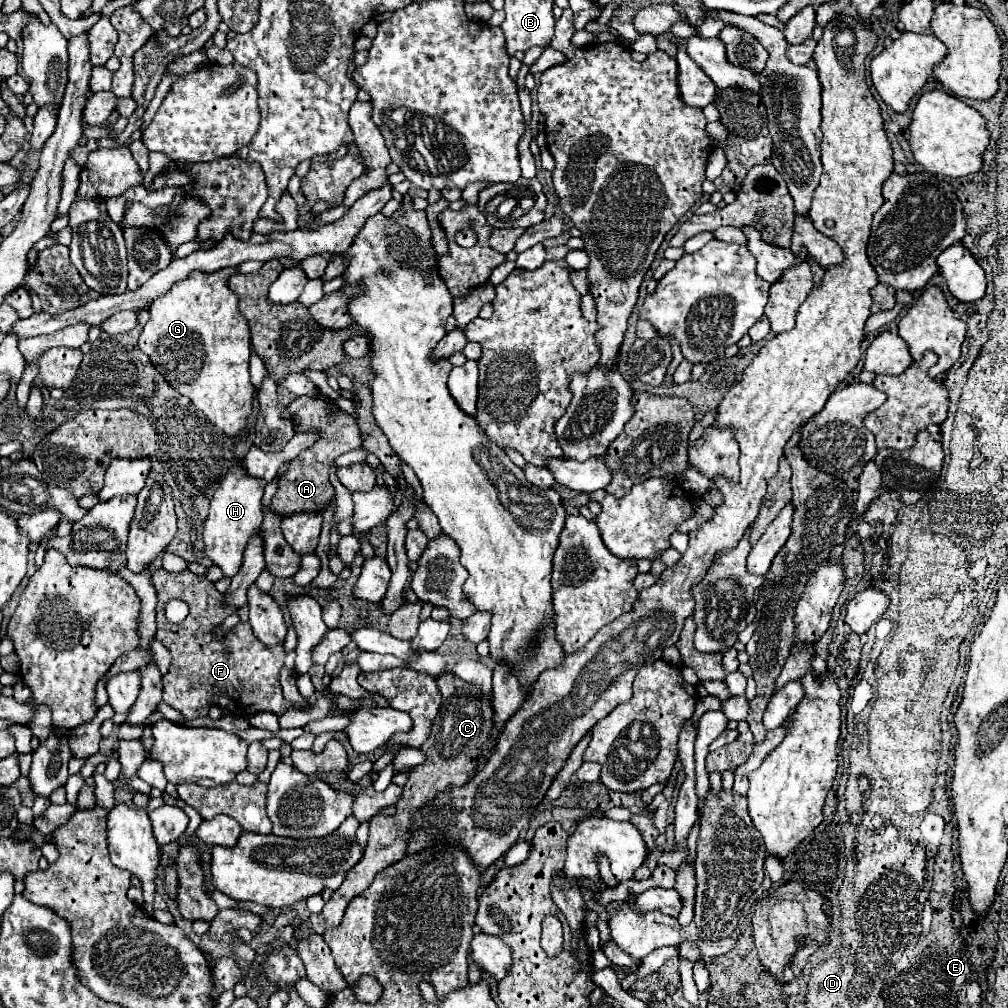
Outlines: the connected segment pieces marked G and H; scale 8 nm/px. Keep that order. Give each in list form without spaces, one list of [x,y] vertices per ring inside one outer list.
[[[222,268],[222,270],[210,272],[210,274],[206,274],[206,272],[192,272],[186,280],[172,284],[172,288],[170,288],[164,296],[158,296],[158,298],[152,302],[152,306],[150,306],[150,320],[148,320],[148,324],[144,326],[144,330],[142,330],[142,334],[140,334],[140,340],[138,340],[140,350],[142,350],[144,354],[148,354],[150,360],[154,362],[154,368],[158,368],[158,372],[162,372],[162,380],[174,384],[174,388],[178,388],[178,392],[182,392],[182,396],[190,396],[190,394],[192,394],[192,396],[190,396],[190,402],[194,404],[194,408],[202,410],[210,422],[214,422],[218,428],[222,428],[222,430],[224,430],[226,434],[230,434],[230,436],[238,436],[240,430],[246,428],[246,418],[248,418],[248,414],[252,412],[252,400],[254,400],[254,386],[252,386],[250,374],[248,374],[250,328],[248,328],[246,318],[244,318],[244,316],[240,314],[240,310],[238,310],[238,296],[228,288],[228,278],[234,276],[234,274],[238,274],[236,268]]]
[[[240,458],[236,466],[226,472],[222,478],[220,488],[214,492],[210,500],[210,514],[204,524],[204,546],[206,546],[206,556],[222,568],[224,576],[232,578],[238,574],[242,556],[248,544],[248,538],[254,534],[254,530],[260,528],[262,524],[262,496],[264,496],[264,486],[266,482],[262,478],[254,478],[246,474],[244,470],[244,460]]]

